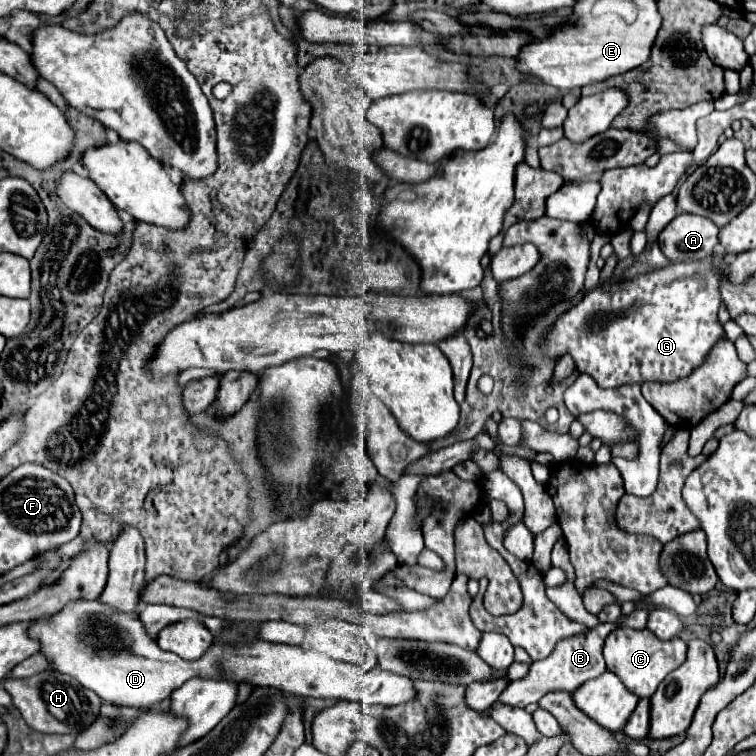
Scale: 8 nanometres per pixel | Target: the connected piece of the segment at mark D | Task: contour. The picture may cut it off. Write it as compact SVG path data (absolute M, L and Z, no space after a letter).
M77 599L77 601L71 601L69 605L65 605L59 613L39 617L37 621L31 623L29 637L37 639L41 643L39 651L41 651L41 655L47 657L47 661L51 661L49 663L51 669L71 675L85 689L95 691L105 703L111 703L117 707L137 707L137 709L157 705L159 701L169 697L179 685L183 685L183 681L187 681L191 677L199 677L199 673L215 673L213 663L215 663L215 653L219 653L219 649L209 649L205 653L205 657L199 661L183 661L175 653L159 649L159 645L149 637L145 625L137 613L113 609L111 605L101 603L99 599L95 599L95 601Z

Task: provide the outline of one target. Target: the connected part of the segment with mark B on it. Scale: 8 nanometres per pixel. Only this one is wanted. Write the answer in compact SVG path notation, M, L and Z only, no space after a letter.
M599 623L593 629L587 629L583 633L575 633L571 637L561 639L549 657L531 663L531 669L523 679L511 681L511 685L501 693L499 701L505 705L513 705L513 707L525 707L529 703L537 703L545 693L549 693L553 689L573 693L585 681L603 675L607 671L605 657L603 657L603 645L605 645L607 635L611 631L615 631L617 627L619 627L617 623Z

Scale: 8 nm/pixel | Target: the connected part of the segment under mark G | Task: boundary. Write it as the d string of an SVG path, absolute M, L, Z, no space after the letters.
M717 261L673 263L619 285L611 283L597 287L595 291L583 295L579 303L557 321L547 339L547 351L555 359L563 353L571 353L577 369L595 377L601 387L619 387L625 383L641 385L643 381L673 381L687 377L697 365L701 365L711 345L725 335L717 321L717 309L721 305L717 291L719 269L727 269L727 265Z

